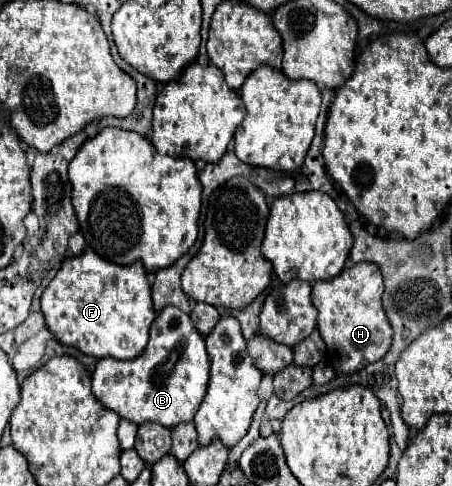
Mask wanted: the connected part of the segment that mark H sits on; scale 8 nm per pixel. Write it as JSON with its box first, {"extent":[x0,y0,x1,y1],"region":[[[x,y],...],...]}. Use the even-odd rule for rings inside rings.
{"extent":[313,263,391,373],"region":[[[357,263],[351,269],[343,269],[341,275],[333,277],[333,279],[323,279],[323,281],[315,281],[313,283],[313,305],[319,311],[317,317],[317,329],[327,345],[327,361],[333,365],[335,371],[341,373],[355,373],[359,369],[363,369],[369,363],[379,361],[391,345],[391,327],[389,321],[385,317],[383,305],[381,305],[381,295],[383,295],[383,277],[381,271],[375,263]]]}

